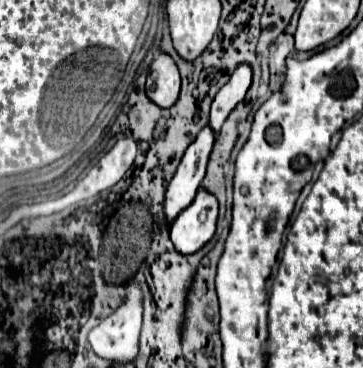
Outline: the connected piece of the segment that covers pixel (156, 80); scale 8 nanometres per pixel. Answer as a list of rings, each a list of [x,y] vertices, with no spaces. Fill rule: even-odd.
[[[160,52],[152,62],[148,80],[146,80],[146,96],[160,108],[170,108],[176,104],[180,94],[180,74],[174,60]]]

